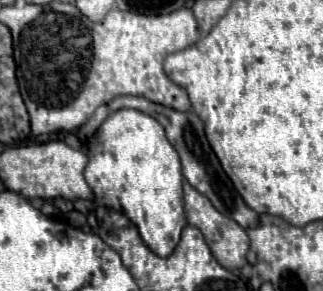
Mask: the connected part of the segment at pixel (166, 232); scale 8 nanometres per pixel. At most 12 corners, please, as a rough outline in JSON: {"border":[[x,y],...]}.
{"border":[[116,110],[84,178],[154,254],[186,226],[178,152],[158,120]]}

